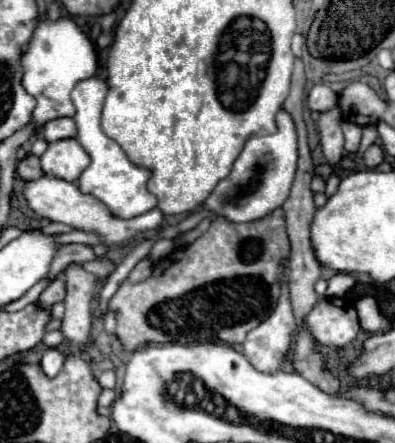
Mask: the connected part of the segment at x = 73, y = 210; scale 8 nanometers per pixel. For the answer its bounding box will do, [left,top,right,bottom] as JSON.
[24,175,164,245]

